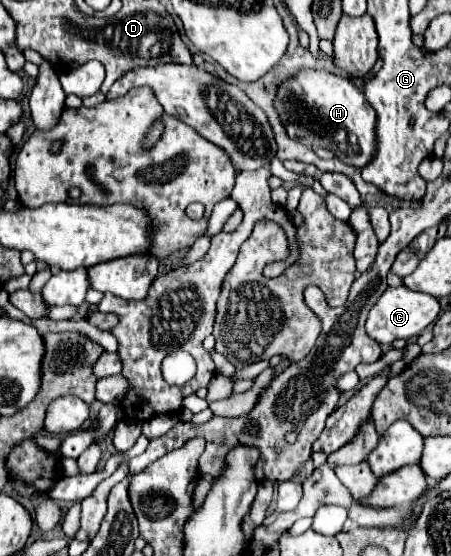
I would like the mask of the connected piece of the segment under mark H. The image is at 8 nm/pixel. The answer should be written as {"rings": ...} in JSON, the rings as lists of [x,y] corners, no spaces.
{"rings":[[[325,69],[307,71],[285,81],[275,99],[277,113],[289,131],[289,137],[301,139],[311,147],[323,147],[335,153],[347,165],[365,167],[377,153],[377,115],[373,107],[367,103],[365,95],[345,77],[337,73],[329,73]]]}

